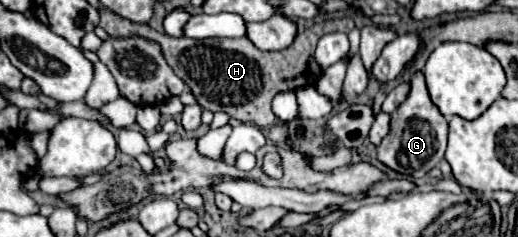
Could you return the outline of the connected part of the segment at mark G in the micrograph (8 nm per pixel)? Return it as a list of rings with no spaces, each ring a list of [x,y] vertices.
[[[417,72],[415,78],[411,80],[409,98],[391,114],[391,130],[383,138],[383,142],[377,146],[377,156],[385,166],[393,168],[395,172],[401,172],[419,180],[433,166],[437,166],[439,160],[443,160],[445,146],[447,146],[447,130],[449,130],[447,120],[443,118],[439,108],[431,102],[423,74]]]

